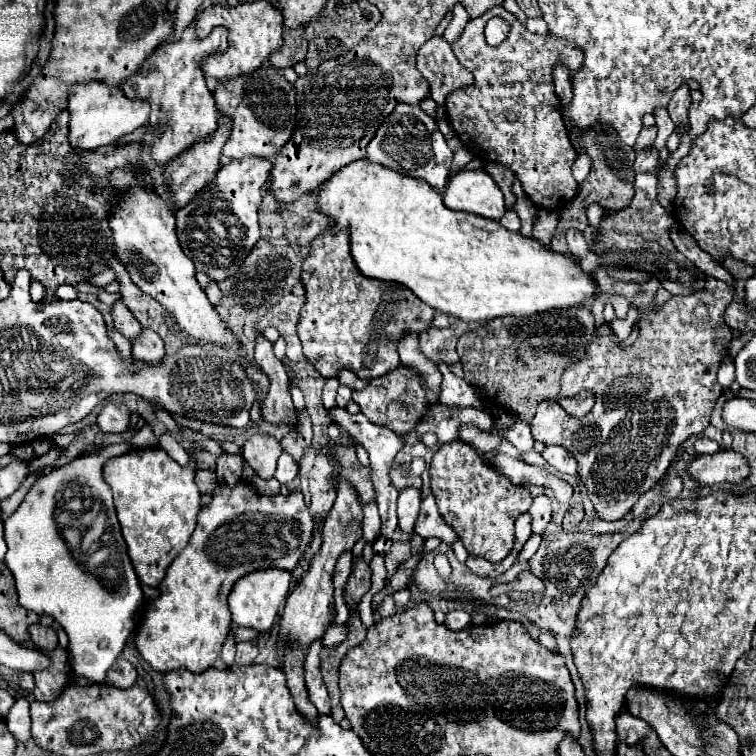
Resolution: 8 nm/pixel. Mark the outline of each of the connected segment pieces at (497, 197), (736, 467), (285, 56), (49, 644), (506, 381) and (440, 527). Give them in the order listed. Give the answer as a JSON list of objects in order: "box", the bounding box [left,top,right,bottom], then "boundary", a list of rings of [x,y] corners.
[{"box":[443,170,505,220],"boundary":[[[461,170],[455,174],[445,190],[443,202],[451,210],[471,212],[489,220],[499,220],[505,214],[503,192],[483,170]]]},{"box":[689,450,749,484],"boundary":[[[719,450],[717,454],[699,454],[689,464],[691,476],[701,484],[741,484],[749,474],[749,462],[739,452]]]},{"box":[269,28,307,70],"boundary":[[[285,28],[285,36],[283,36],[283,50],[281,52],[273,52],[269,56],[269,62],[273,68],[283,70],[287,66],[293,66],[295,62],[303,60],[307,54],[307,40],[305,40],[305,32],[303,28]]]},{"box":[29,624,59,650],"boundary":[[[31,624],[29,634],[31,634],[33,646],[37,646],[41,650],[53,650],[59,644],[53,628],[47,628],[47,626],[41,626],[41,624]]]},{"box":[457,306,595,422],"boundary":[[[573,306],[573,310],[547,310],[529,318],[493,318],[475,330],[463,334],[457,342],[457,354],[465,370],[465,382],[477,388],[493,410],[517,412],[519,420],[531,422],[537,404],[545,398],[557,398],[559,378],[563,370],[585,356],[585,346],[595,334],[595,320],[587,306]]]},{"box":[415,494,457,544],"boundary":[[[429,494],[427,498],[423,498],[421,502],[421,510],[419,510],[419,518],[415,522],[415,532],[421,536],[421,538],[429,538],[429,536],[435,536],[435,538],[441,538],[445,544],[453,544],[457,540],[457,534],[451,526],[445,524],[445,520],[441,518],[439,510],[437,510],[437,504],[435,504],[435,498]]]}]

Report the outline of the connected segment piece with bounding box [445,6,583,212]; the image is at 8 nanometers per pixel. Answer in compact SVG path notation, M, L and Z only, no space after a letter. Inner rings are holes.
M501 6L469 20L461 38L451 46L459 64L473 76L475 84L459 88L447 96L445 112L463 146L483 162L509 168L523 184L527 198L543 210L563 210L577 196L579 184L571 174L577 152L569 140L561 116L561 104L553 86L553 68L563 64L571 76L583 66L581 48L555 34L531 34L513 14ZM501 16L511 24L511 32L499 46L489 46L483 28L489 18Z

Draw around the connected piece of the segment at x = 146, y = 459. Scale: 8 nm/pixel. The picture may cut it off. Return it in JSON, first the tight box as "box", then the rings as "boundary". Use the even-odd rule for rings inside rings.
{"box":[105,448,201,588],"boundary":[[[133,448],[105,464],[105,480],[113,490],[127,552],[141,584],[157,588],[167,566],[187,546],[197,526],[201,494],[195,484],[195,472],[195,464],[179,466],[161,448]]]}

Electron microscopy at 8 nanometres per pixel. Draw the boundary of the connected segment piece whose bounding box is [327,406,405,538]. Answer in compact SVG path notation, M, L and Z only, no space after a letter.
M339 406L331 408L327 416L329 416L329 420L331 420L333 424L341 426L341 428L343 428L343 430L355 440L355 444L361 444L361 446L367 450L367 454L369 454L369 462L371 462L371 472L369 472L369 476L371 476L371 482L373 482L373 488L375 488L375 494L377 494L377 506L379 506L379 514L381 514L381 522L383 522L383 526L381 526L381 534L393 538L393 534L395 534L395 530L397 530L395 504L397 504L399 490L391 484L389 470L391 470L391 464L393 464L393 458L397 456L397 452L399 452L399 450L403 448L403 444L405 444L403 436L391 432L389 428L383 428L383 426L377 426L377 424L367 422L365 414L361 414L361 412L355 414L355 416L351 416L345 408L339 408Z

